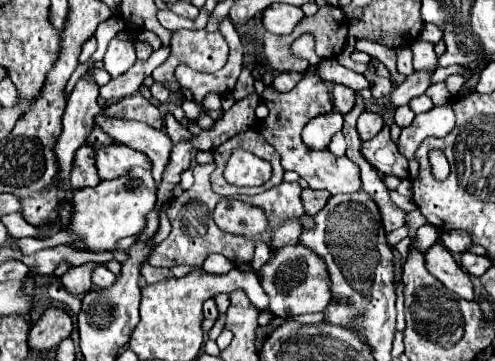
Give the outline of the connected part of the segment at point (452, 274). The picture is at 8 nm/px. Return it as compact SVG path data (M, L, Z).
M436 243L426 251L424 257L426 257L426 267L428 267L430 275L440 279L440 283L444 283L444 287L458 293L462 299L468 299L468 301L474 299L470 275L460 269L454 255L446 247Z

